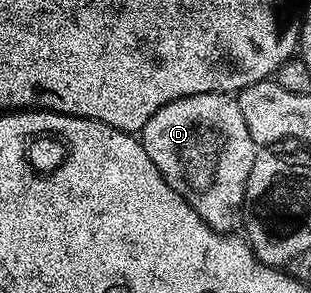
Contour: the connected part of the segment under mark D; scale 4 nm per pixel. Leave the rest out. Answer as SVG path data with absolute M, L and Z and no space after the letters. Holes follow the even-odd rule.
M204 93L191 95L183 99L175 99L175 103L167 103L139 131L141 146L147 151L151 163L159 167L165 181L183 198L198 215L218 231L229 231L233 224L238 224L239 210L245 203L245 184L247 175L251 175L251 163L255 156L255 146L247 131L247 123L243 123L243 115L239 115L239 107L232 96L224 93ZM193 161L197 165L205 165L213 161L213 170L206 181L185 181L189 177L189 168Z

